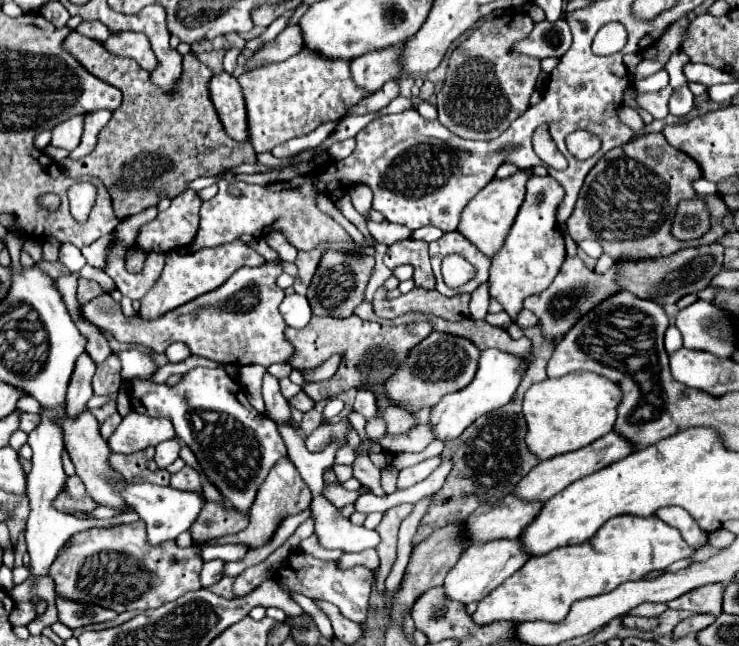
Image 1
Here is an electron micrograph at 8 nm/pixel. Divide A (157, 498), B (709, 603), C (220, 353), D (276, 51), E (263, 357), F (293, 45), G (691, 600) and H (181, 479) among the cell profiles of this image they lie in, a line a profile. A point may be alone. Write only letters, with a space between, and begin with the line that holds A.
A
B G
C E
D F
H

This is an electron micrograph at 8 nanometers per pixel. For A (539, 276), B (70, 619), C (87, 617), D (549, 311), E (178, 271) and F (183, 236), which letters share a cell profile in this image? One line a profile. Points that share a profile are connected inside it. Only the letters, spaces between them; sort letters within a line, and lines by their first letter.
A
B C
D
E
F

